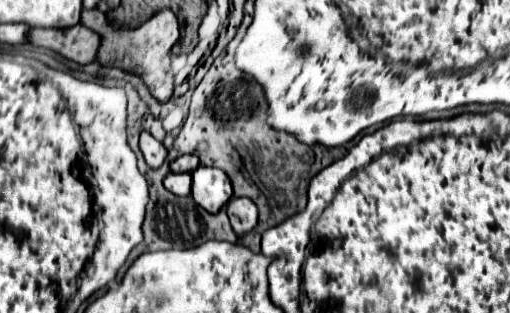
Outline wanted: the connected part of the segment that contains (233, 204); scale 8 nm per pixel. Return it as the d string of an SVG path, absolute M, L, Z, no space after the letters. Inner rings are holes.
M232 198L226 206L226 212L238 236L244 236L246 232L250 232L258 222L258 208L248 198Z

